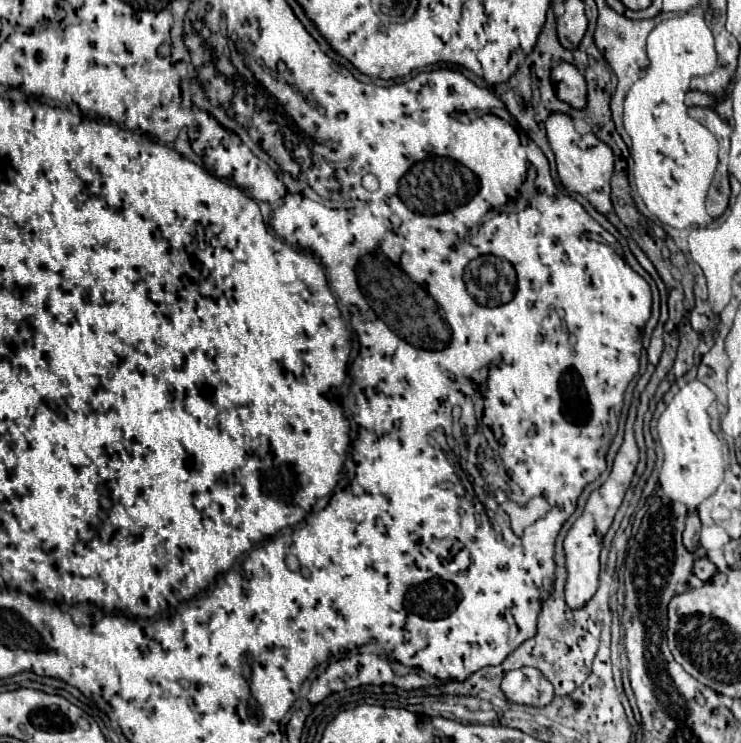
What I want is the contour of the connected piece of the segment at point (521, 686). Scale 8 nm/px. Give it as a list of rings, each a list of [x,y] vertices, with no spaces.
[[[521,667],[509,671],[503,677],[501,689],[511,703],[529,705],[529,707],[545,707],[553,701],[553,685],[551,681],[533,667]]]

